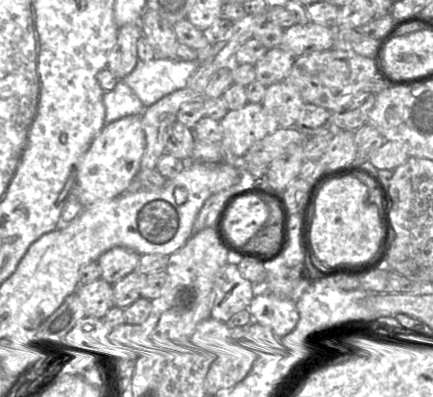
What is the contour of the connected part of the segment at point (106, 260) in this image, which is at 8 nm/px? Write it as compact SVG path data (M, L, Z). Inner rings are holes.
M113 247L97 259L101 268L101 278L110 284L135 271L138 261L139 254L124 247Z

